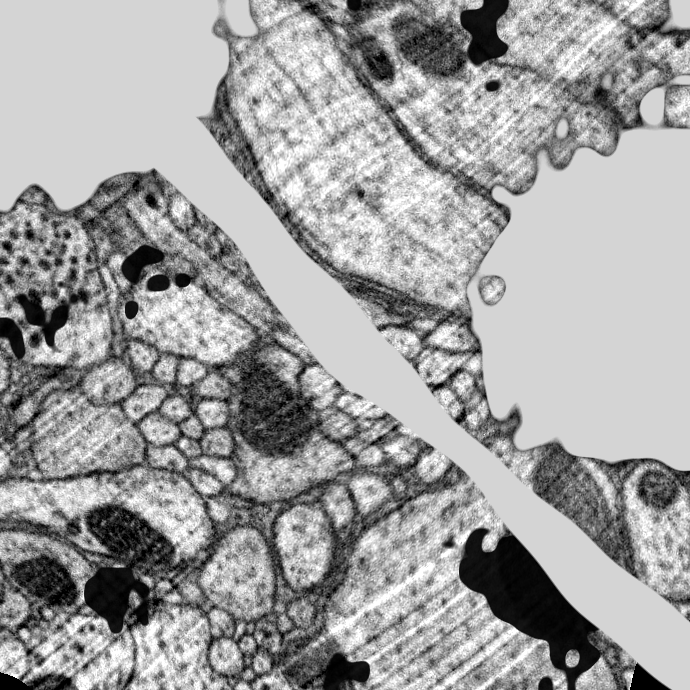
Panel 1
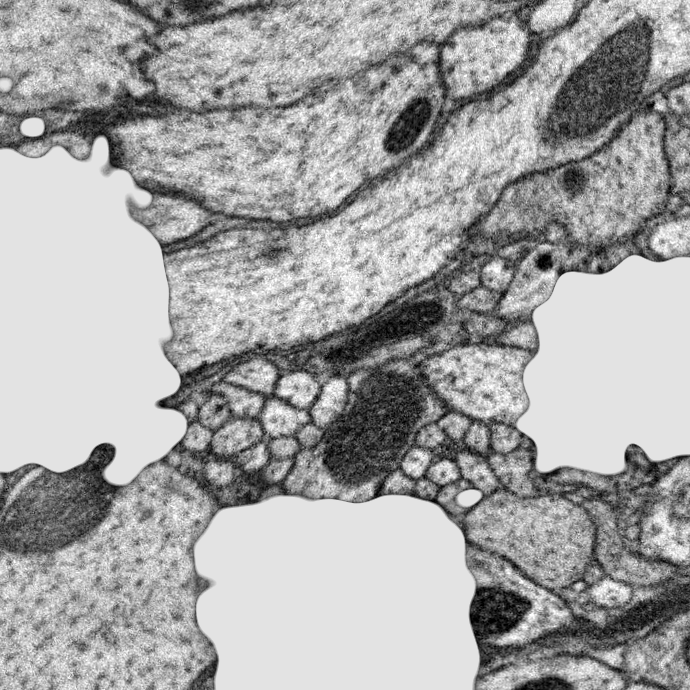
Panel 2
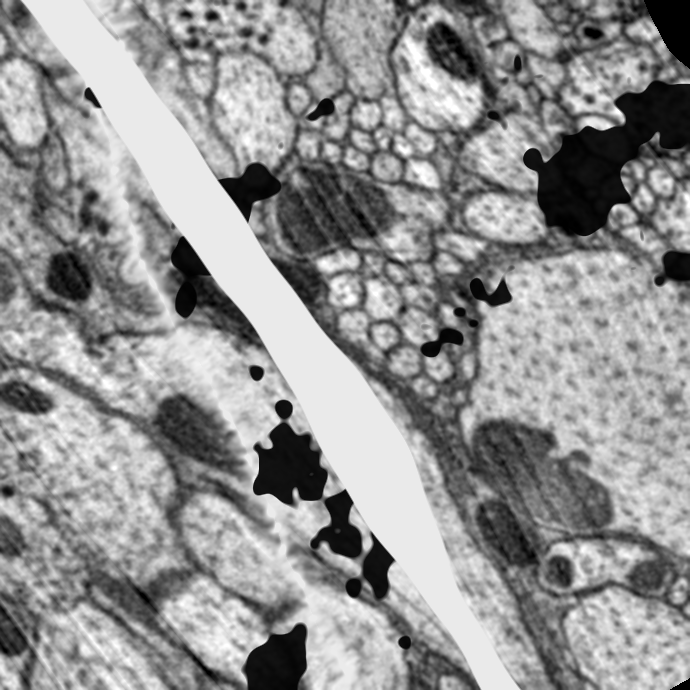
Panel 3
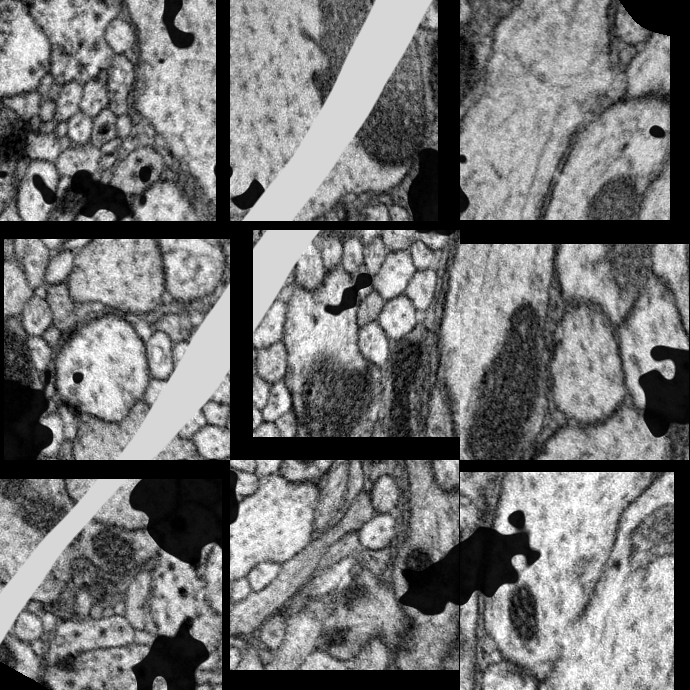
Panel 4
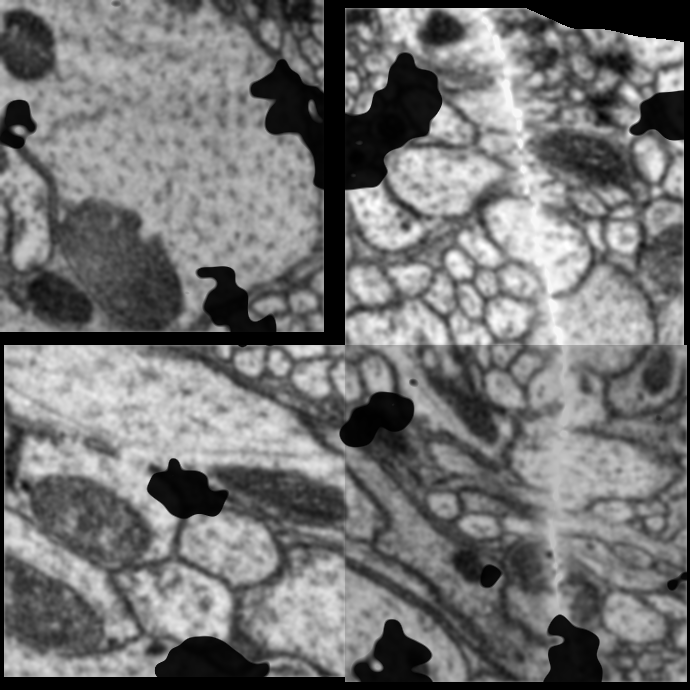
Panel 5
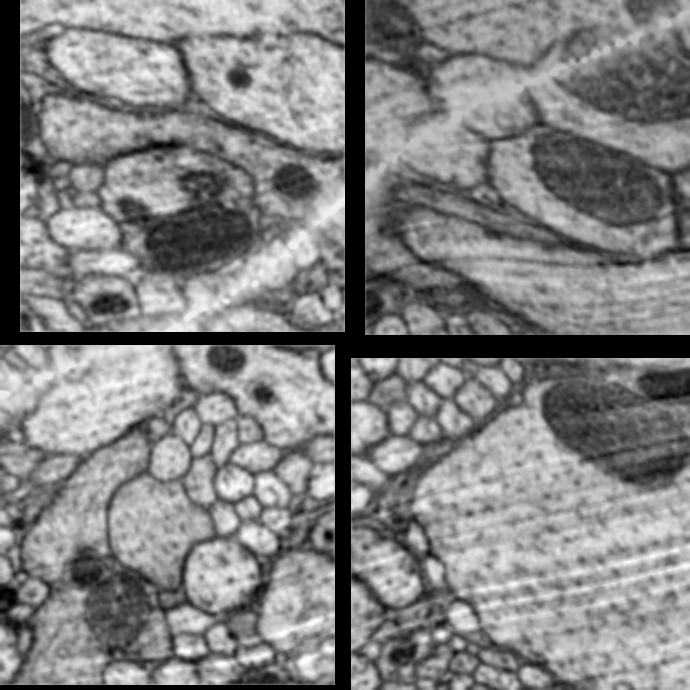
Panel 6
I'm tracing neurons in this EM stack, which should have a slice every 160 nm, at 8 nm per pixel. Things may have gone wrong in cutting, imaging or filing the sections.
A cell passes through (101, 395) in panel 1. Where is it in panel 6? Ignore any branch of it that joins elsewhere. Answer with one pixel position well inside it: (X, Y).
(199, 484)

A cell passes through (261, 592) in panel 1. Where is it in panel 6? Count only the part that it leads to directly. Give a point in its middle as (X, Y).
(304, 598)

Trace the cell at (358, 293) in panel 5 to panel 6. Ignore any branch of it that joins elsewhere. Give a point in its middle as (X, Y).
(326, 449)

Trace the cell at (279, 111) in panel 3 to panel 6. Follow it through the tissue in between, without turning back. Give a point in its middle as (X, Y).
(138, 380)

